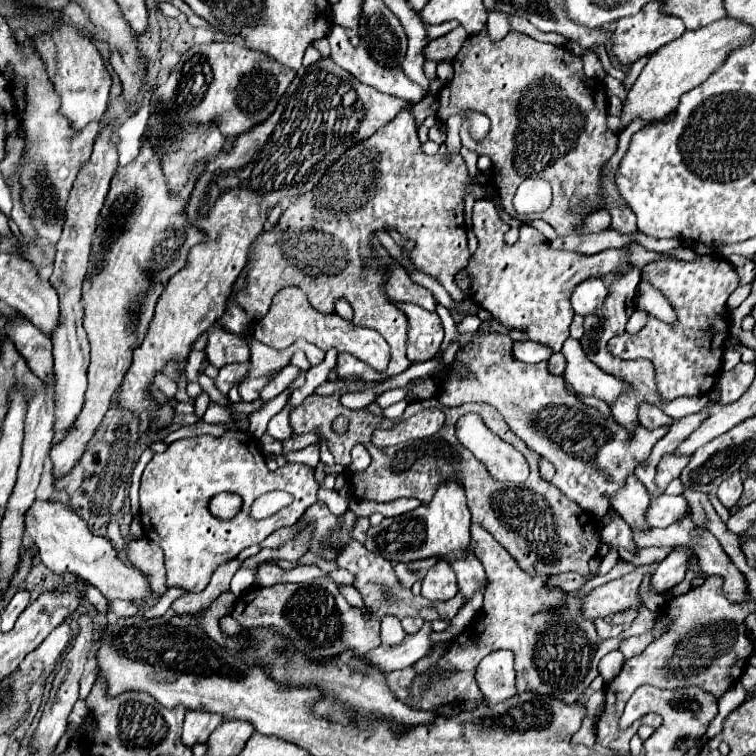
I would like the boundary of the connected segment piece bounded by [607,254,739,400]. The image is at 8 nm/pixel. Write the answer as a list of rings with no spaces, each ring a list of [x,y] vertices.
[[[705,254],[693,262],[659,260],[641,270],[641,276],[657,286],[675,308],[679,322],[669,326],[651,316],[649,324],[637,334],[621,334],[609,340],[609,352],[617,358],[649,358],[657,374],[657,390],[663,400],[679,396],[707,394],[721,374],[723,344],[729,338],[729,320],[725,306],[729,294],[739,286],[739,274],[733,264],[719,254]]]

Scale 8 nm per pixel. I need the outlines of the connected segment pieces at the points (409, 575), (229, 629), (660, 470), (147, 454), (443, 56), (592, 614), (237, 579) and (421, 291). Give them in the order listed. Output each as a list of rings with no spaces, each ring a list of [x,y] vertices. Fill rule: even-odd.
[[[427,558],[427,560],[417,560],[417,562],[409,562],[409,564],[397,564],[395,566],[395,574],[401,582],[401,586],[411,588],[413,582],[423,580],[427,570],[437,562],[437,558]]]
[[[226,615],[223,618],[221,618],[219,626],[223,633],[230,636],[239,634],[239,632],[243,630],[243,627],[230,615]]]
[[[665,454],[665,456],[661,458],[661,462],[657,464],[657,476],[655,476],[657,486],[659,486],[661,490],[665,490],[667,484],[683,472],[683,468],[689,464],[689,460],[691,460],[691,456]]]
[[[148,447],[139,458],[133,470],[131,485],[129,488],[129,499],[133,516],[136,516],[139,513],[139,488],[141,483],[141,477],[146,465],[149,463],[153,455],[153,450]]]
[[[459,24],[449,34],[431,40],[423,48],[423,56],[425,56],[425,60],[433,60],[433,62],[437,62],[437,60],[449,60],[449,58],[453,58],[459,52],[463,40],[465,40],[465,28]]]
[[[657,564],[643,566],[637,572],[631,572],[623,578],[597,586],[587,596],[581,598],[585,618],[595,620],[597,616],[609,616],[613,612],[621,612],[639,602],[639,587],[645,572],[655,572]]]
[[[240,568],[231,580],[230,591],[237,597],[242,597],[243,592],[248,591],[253,586],[253,578],[256,574],[257,569]]]
[[[395,266],[389,274],[387,292],[397,302],[411,302],[411,304],[417,304],[417,306],[421,306],[425,310],[431,310],[431,312],[437,308],[437,300],[435,300],[433,292],[415,284],[409,278],[409,274],[399,266]]]

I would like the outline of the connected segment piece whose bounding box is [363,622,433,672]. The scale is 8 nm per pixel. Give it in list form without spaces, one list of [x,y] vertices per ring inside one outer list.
[[[425,622],[419,632],[409,634],[401,644],[395,644],[395,646],[381,644],[381,646],[369,650],[363,658],[373,662],[379,670],[385,670],[385,672],[407,668],[431,650],[431,646],[433,646],[431,632],[433,632],[431,622]]]

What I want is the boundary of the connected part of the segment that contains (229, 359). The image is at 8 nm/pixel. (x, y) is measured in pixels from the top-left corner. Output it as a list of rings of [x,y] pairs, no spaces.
[[[213,324],[207,330],[207,348],[209,364],[221,368],[233,362],[249,362],[250,350],[245,339],[223,330],[219,324]]]

